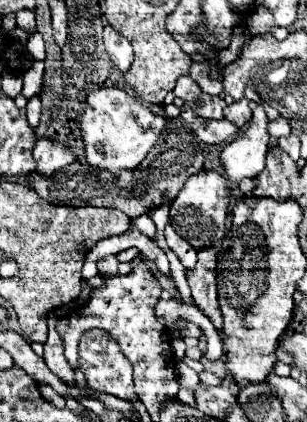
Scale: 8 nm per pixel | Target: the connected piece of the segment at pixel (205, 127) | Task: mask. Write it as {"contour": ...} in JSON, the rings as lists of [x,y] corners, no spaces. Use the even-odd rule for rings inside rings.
{"contour":[[[188,105],[182,107],[182,115],[180,115],[190,127],[192,131],[200,137],[200,141],[204,143],[224,143],[228,137],[232,137],[234,133],[238,133],[240,129],[226,121],[226,119],[220,119],[220,121],[212,121],[212,119],[200,119]]]}

